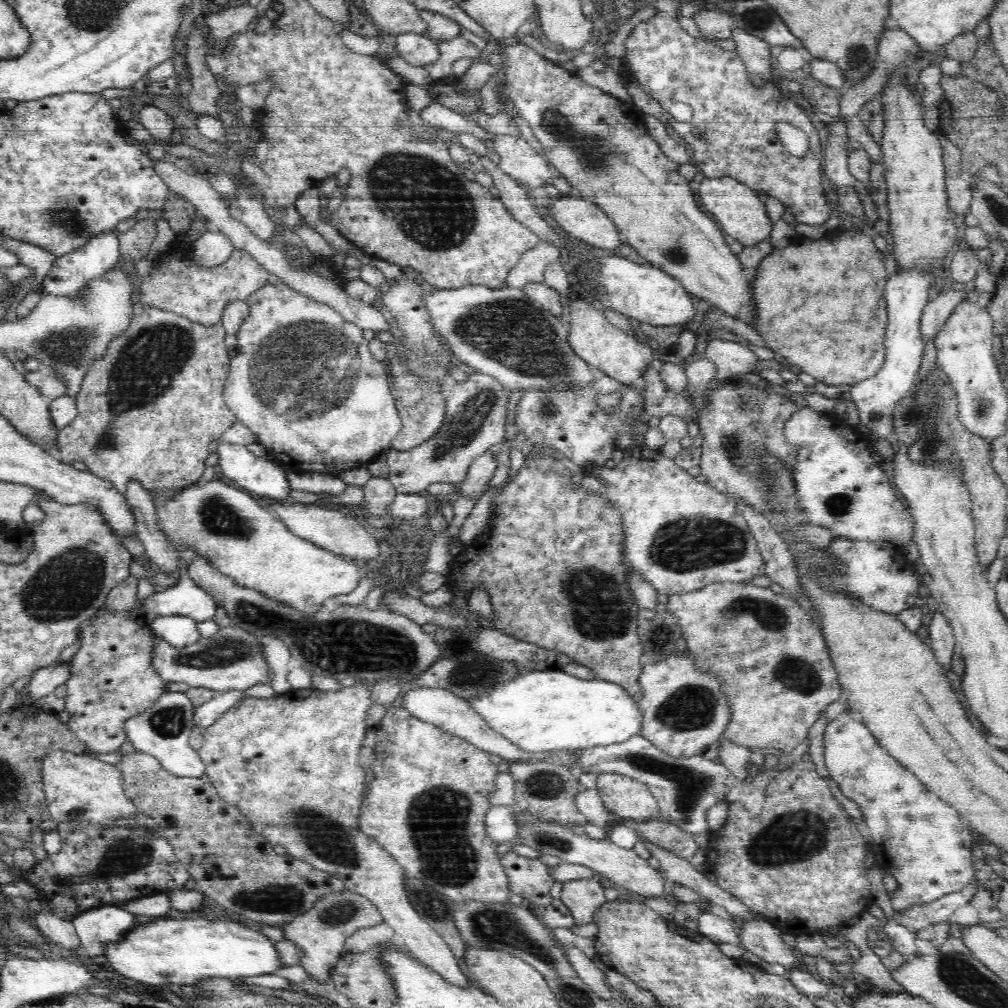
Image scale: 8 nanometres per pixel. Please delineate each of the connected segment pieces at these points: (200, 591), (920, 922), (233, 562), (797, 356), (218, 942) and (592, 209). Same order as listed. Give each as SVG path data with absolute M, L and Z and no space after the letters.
M184 574L174 586L152 593L144 598L139 608L134 609L134 613L138 616L138 623L148 627L154 618L174 614L204 622L214 618L217 604L214 597Z
M971 883L959 892L946 894L933 902L923 903L906 913L896 914L896 916L898 921L910 931L924 930L924 928L948 921L950 915L956 910L970 904L978 890L979 886Z
M212 480L202 488L188 484L188 488L170 492L170 496L176 496L176 500L166 498L164 494L156 494L156 498L151 500L155 506L156 525L166 538L170 536L174 544L186 544L186 548L192 544L198 554L208 558L211 566L224 577L234 580L234 584L254 589L255 592L262 593L277 604L292 608L303 616L314 616L320 612L327 599L352 592L358 582L366 577L366 568L294 535L266 506L258 504L252 498L253 494L226 486L220 480Z
M856 228L847 229L842 234L831 234L828 238L808 238L803 236L794 236L792 240L786 242L786 246L774 251L762 259L755 268L754 281L754 301L756 301L760 314L758 320L754 322L752 328L762 336L764 344L768 350L780 354L790 365L798 366L801 372L806 372L816 378L816 381L825 385L854 385L863 382L863 379L874 375L879 367L882 366L885 358L885 330L887 327L887 303L885 299L885 284L889 280L886 269L884 268L884 254L875 245L873 238L868 234L863 234L862 230L856 231Z
M190 918L190 920L140 920L136 926L122 936L118 942L110 942L103 946L101 960L108 961L108 966L122 974L124 978L136 980L145 984L154 986L178 985L190 986L192 982L198 979L204 979L207 976L218 976L222 978L260 976L268 974L284 967L280 960L280 955L274 948L274 941L260 934L247 926L246 922L208 922L204 918Z
M572 194L557 198L548 209L552 220L570 237L576 237L598 250L622 248L620 230L598 205Z

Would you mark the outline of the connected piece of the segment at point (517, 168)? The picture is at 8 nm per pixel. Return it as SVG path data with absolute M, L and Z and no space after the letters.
M495 134L490 142L492 148L496 150L500 162L499 167L512 178L517 179L527 189L533 189L536 187L544 187L546 183L554 177L554 171L545 157L537 153L532 147L531 143L521 136L510 136L503 134Z

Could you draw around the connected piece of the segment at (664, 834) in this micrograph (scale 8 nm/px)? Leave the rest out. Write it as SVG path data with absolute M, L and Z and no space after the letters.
M661 817L644 822L626 821L627 827L636 831L639 838L645 838L664 850L668 850L680 858L689 859L698 852L698 843L692 834L678 828L674 823L667 823Z

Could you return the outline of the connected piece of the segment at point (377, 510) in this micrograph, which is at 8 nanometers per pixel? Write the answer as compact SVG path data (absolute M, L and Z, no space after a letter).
M370 476L363 489L365 494L364 501L366 501L368 512L372 516L378 516L378 518L383 519L388 526L393 523L395 518L388 511L388 506L392 504L397 492L389 479Z

